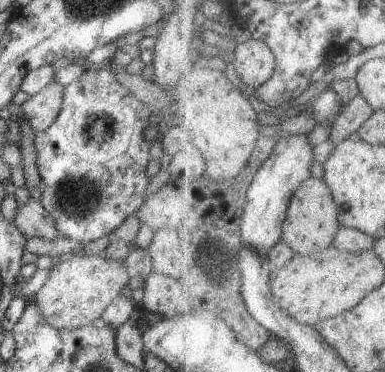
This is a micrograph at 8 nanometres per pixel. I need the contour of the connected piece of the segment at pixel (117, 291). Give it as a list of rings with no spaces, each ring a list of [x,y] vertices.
[[[84,254],[52,267],[48,281],[32,300],[38,305],[43,320],[48,324],[60,329],[79,328],[100,318],[114,298],[122,296],[124,285],[128,284],[130,278],[122,260]]]

